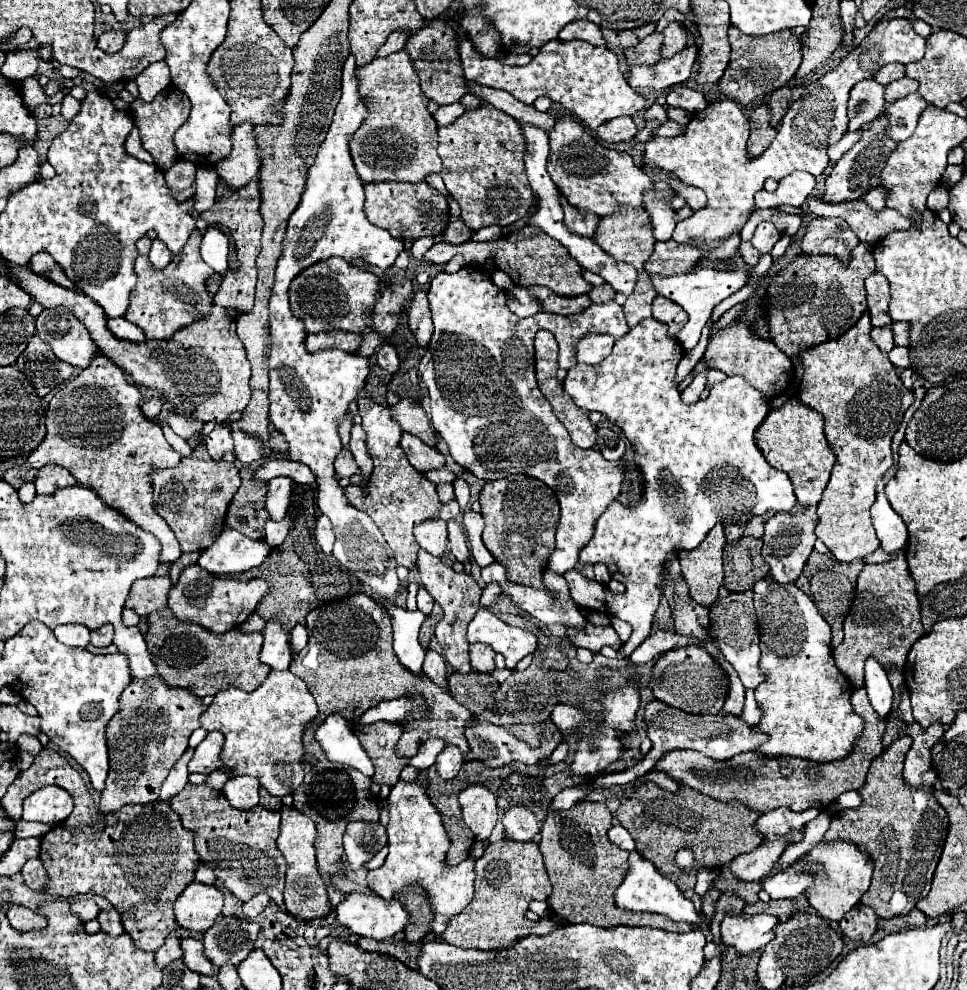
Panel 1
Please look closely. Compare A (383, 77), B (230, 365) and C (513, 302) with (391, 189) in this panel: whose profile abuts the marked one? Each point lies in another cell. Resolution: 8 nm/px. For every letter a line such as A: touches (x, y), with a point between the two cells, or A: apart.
A: touches (394, 181)
B: apart
C: apart

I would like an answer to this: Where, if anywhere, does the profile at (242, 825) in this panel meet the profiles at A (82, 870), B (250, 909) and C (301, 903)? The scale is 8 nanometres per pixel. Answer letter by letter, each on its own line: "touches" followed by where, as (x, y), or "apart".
A: touches (186, 828)
B: touches (258, 893)
C: touches (283, 857)

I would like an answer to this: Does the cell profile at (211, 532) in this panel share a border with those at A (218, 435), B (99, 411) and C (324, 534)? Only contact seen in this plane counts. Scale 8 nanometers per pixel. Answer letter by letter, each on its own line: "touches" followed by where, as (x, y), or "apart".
A: touches (209, 453)
B: touches (156, 509)
C: apart

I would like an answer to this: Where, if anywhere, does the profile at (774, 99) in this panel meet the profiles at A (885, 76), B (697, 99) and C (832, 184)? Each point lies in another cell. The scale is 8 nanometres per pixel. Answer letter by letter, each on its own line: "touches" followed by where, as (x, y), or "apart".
A: apart
B: apart
C: apart

